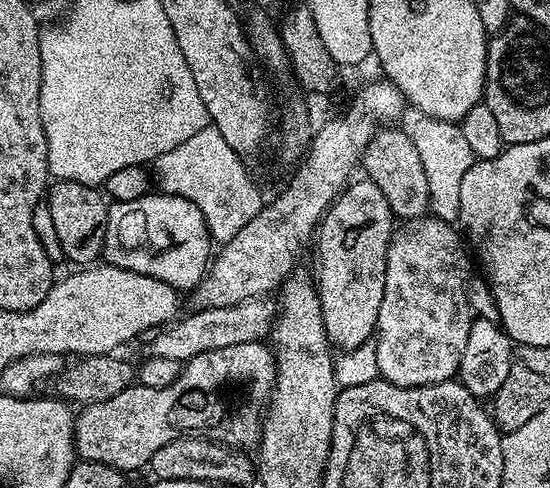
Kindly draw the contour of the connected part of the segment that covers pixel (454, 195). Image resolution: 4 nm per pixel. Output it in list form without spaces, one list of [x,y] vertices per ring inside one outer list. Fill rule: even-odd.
[[[425,117],[420,121],[424,122],[418,123],[416,131],[412,130],[410,135],[426,170],[431,213],[446,222],[455,223],[460,218],[462,180],[468,169],[474,165],[474,156],[470,152],[470,144],[466,144],[466,136],[462,136],[457,123],[443,122],[430,117]]]

